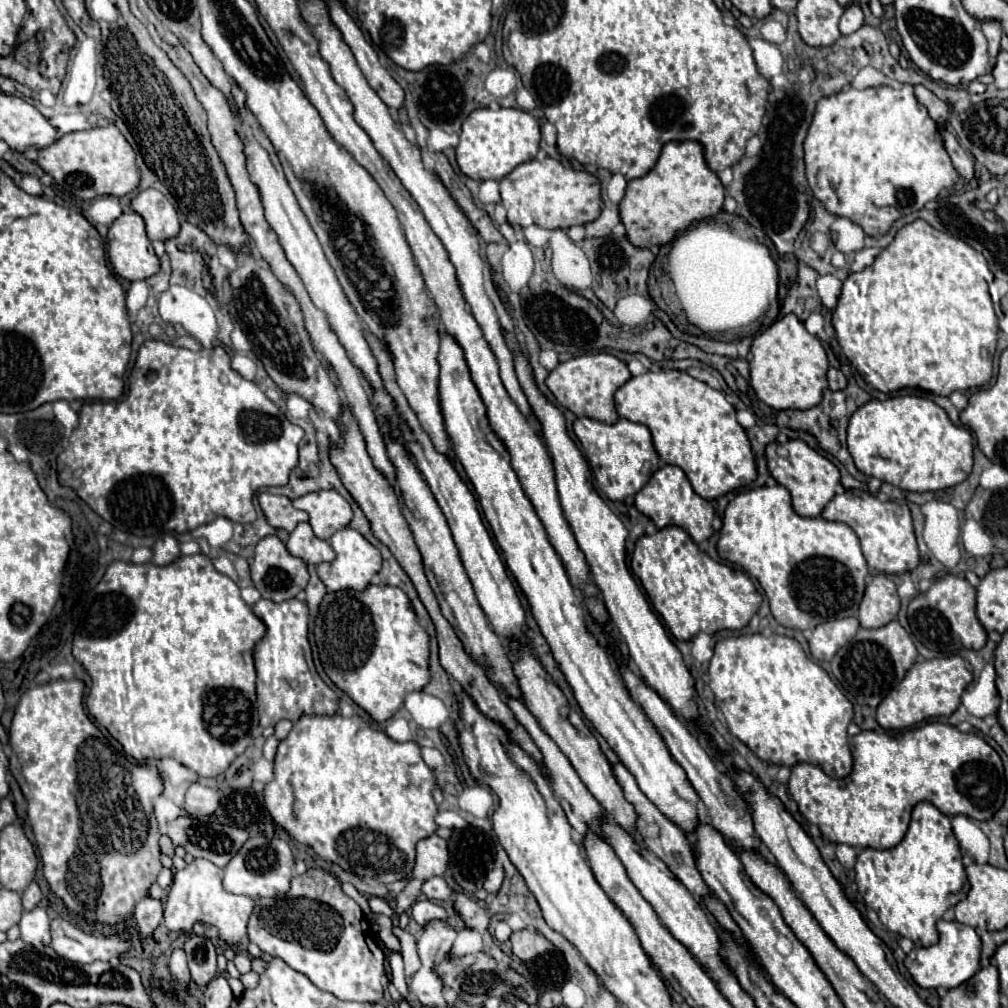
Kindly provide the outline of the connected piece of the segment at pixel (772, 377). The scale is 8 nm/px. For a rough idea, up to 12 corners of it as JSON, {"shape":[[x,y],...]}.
{"shape":[[795,314],[755,336],[751,386],[775,410],[827,390],[827,354]]}

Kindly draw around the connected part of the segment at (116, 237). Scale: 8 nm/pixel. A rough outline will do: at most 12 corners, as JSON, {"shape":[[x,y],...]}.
{"shape":[[139,214],[109,226],[109,262],[125,280],[147,280],[159,258]]}

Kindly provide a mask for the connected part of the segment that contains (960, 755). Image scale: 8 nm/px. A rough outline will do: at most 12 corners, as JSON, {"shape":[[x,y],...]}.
{"shape":[[930,721],[851,738],[853,770],[795,764],[823,838],[893,848],[917,802],[989,820],[999,754]]}

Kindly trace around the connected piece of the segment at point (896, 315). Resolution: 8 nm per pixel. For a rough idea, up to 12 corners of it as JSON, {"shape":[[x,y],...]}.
{"shape":[[915,220],[850,270],[837,342],[885,394],[993,376],[987,262]]}

